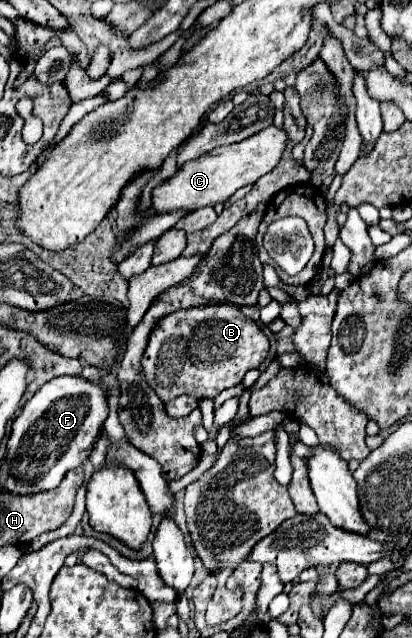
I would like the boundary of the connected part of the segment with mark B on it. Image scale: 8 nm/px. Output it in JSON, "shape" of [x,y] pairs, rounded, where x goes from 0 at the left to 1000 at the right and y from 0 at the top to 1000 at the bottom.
{"shape":[[[507,476],[434,486],[386,502],[347,555],[347,580],[396,630],[439,618],[522,624],[536,611],[585,599],[600,580],[629,577],[653,555],[653,530],[624,505],[566,476]]]}

